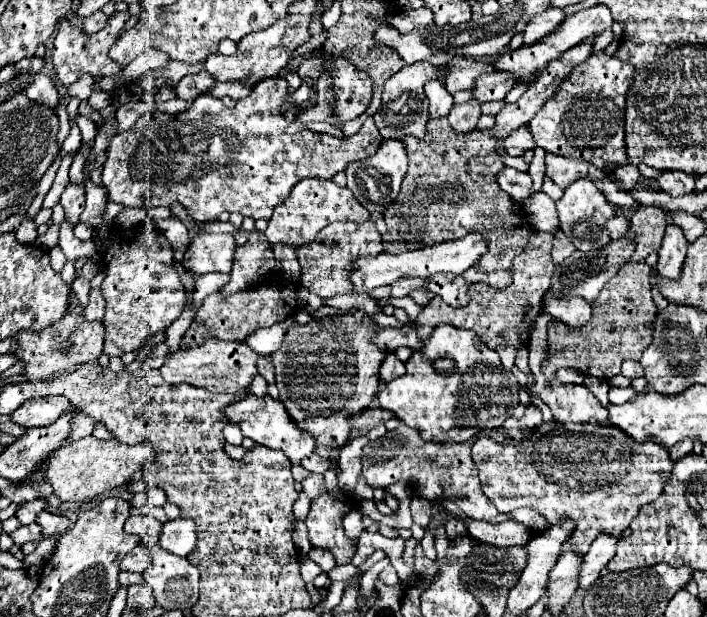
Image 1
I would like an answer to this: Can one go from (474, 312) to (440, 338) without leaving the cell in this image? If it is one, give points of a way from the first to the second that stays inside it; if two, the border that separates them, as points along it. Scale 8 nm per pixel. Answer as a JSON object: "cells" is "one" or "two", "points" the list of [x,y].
{"cells":"two","points":[[424,342],[428,340],[432,330],[440,324],[449,324],[454,326],[454,328],[474,330],[478,334]]}

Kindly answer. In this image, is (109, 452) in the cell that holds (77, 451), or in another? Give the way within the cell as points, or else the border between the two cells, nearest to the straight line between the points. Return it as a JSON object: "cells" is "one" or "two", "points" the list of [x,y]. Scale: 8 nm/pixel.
{"cells":"one","points":[[93,454]]}

